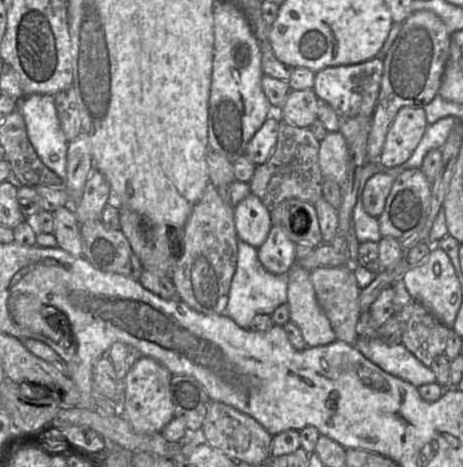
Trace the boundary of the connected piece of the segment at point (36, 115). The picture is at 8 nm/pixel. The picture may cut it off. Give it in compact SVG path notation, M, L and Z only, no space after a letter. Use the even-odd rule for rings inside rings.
M29 95L19 101L19 107L36 154L46 167L64 181L68 141L60 126L54 96Z

